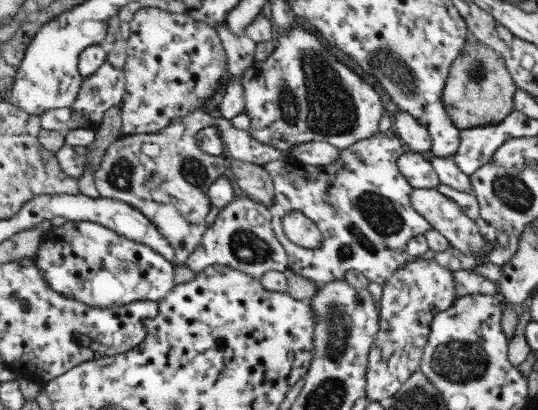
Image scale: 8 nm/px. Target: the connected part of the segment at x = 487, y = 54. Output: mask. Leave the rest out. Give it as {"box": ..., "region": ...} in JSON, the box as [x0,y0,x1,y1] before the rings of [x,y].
{"box":[442,37,519,129],"region":[[[471,37],[465,48],[465,58],[457,58],[450,70],[442,98],[454,119],[455,126],[463,129],[497,125],[515,111],[514,94],[519,90],[505,59],[495,49]]]}

